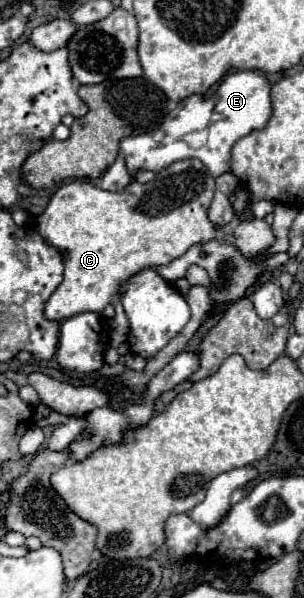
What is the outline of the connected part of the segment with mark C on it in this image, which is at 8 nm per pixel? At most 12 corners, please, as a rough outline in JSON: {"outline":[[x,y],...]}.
{"outline":[[196,160],[36,218],[64,256],[46,318],[102,312],[138,272],[216,240]]}

